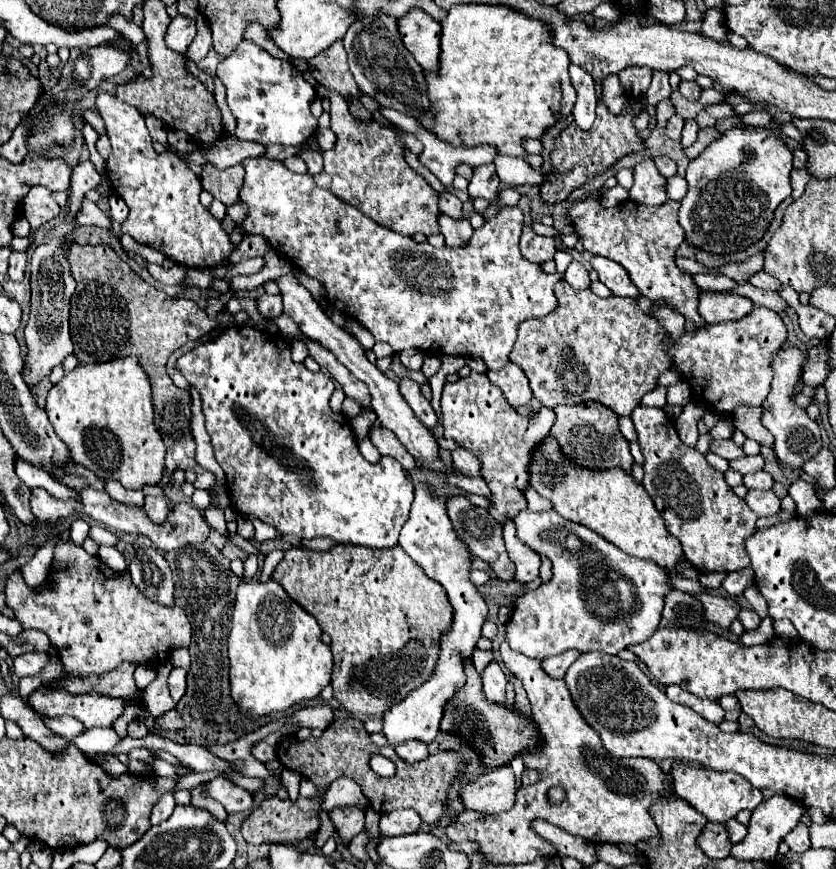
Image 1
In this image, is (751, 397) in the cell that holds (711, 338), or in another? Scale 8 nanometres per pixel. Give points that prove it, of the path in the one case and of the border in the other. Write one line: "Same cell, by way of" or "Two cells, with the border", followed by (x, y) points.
Same cell, by way of (727, 360), (739, 383)

